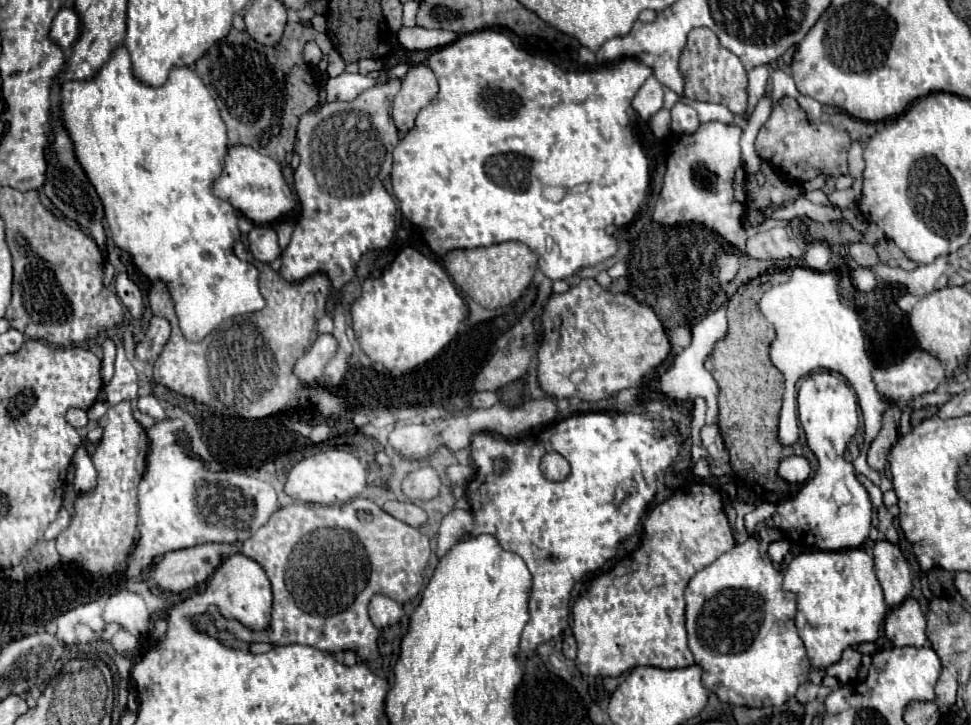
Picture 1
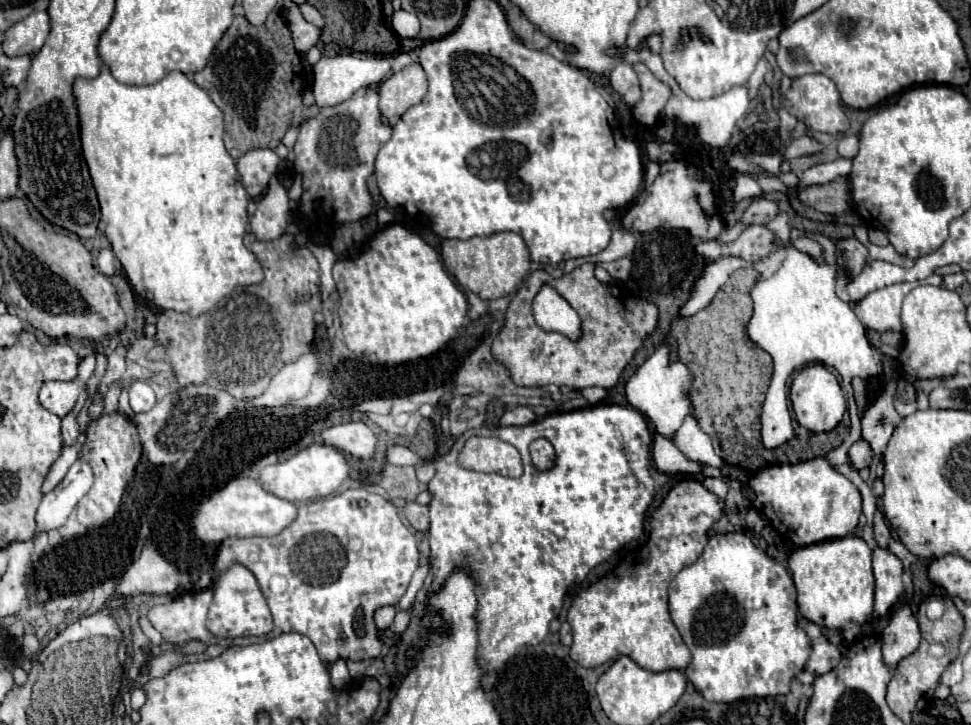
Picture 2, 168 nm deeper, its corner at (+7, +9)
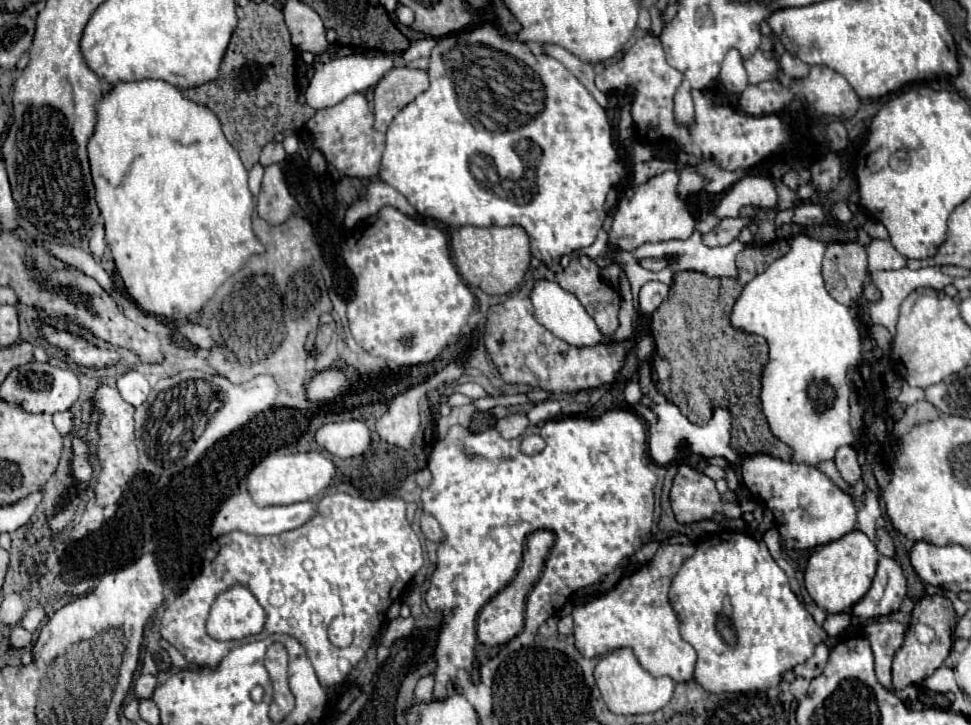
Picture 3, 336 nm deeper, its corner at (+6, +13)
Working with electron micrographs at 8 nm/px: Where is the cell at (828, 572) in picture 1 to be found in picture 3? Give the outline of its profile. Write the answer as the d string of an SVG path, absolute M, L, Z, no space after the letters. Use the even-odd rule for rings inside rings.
M853 530L839 540L817 546L807 560L805 568L805 588L813 602L827 614L839 614L851 610L867 594L877 568L879 552L875 544L861 532Z

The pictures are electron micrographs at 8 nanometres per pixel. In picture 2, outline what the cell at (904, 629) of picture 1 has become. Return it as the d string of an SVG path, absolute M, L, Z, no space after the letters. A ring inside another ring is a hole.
M902 606L882 630L882 660L894 668L920 644L920 628L908 606Z

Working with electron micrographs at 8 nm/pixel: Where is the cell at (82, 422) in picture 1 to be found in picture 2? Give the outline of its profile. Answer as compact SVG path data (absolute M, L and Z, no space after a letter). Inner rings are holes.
M88 356L86 360L80 362L78 376L74 380L68 380L68 382L60 382L60 380L42 382L40 394L38 394L40 404L46 410L50 410L52 414L60 416L60 418L66 416L74 408L74 404L78 400L78 394L86 386L86 380L90 378L92 372L94 372L94 356Z

